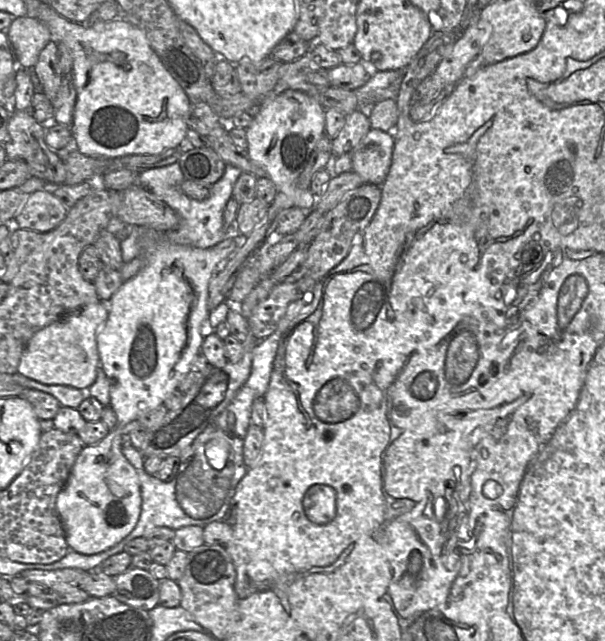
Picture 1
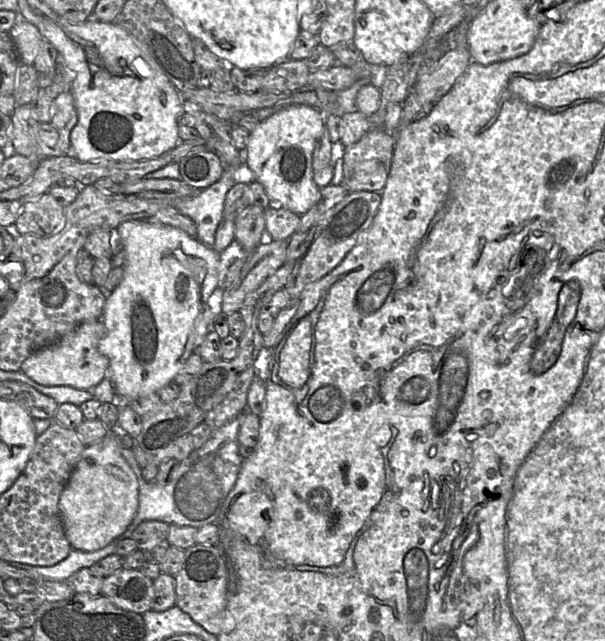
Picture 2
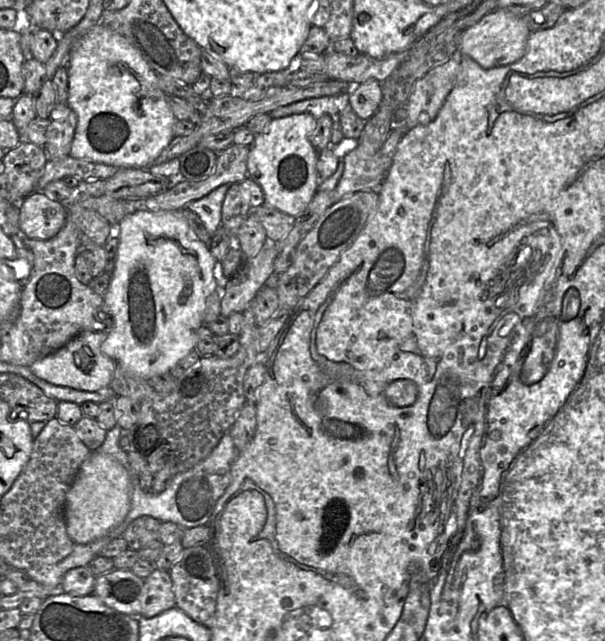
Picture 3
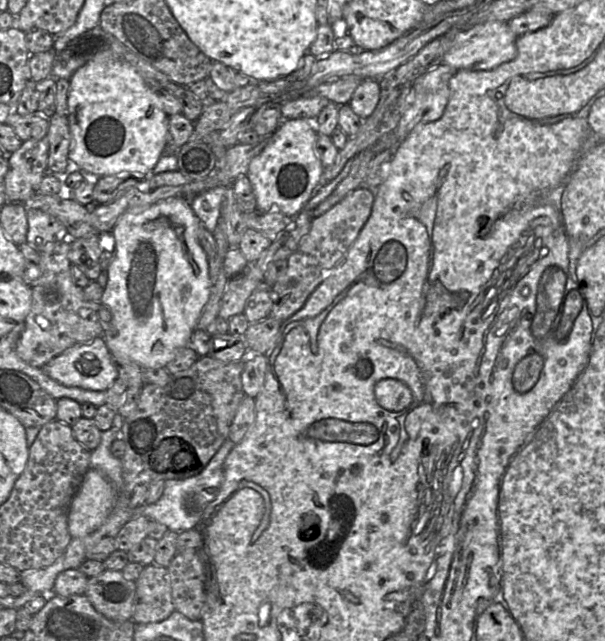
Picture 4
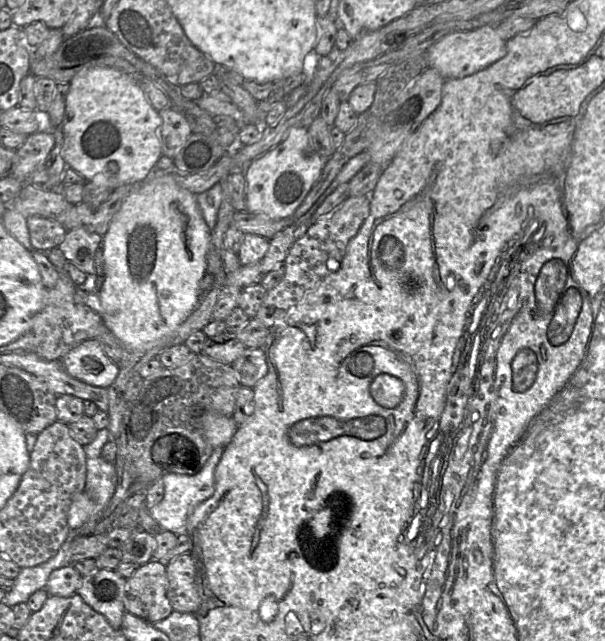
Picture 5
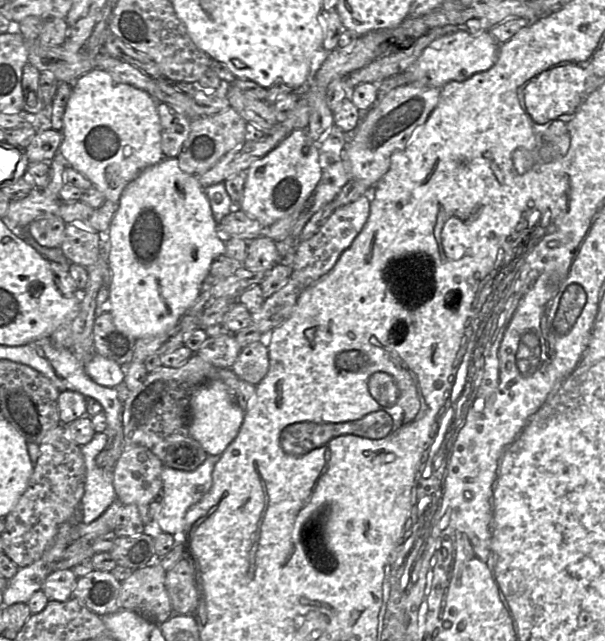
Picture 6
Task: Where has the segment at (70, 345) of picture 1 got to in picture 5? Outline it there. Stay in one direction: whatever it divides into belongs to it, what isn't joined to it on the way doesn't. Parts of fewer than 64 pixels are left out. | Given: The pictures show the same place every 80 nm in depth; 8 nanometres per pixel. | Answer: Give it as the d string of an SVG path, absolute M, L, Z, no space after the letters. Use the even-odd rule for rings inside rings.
M96 338L83 341L64 355L61 362L72 377L102 388L108 388L120 371Z

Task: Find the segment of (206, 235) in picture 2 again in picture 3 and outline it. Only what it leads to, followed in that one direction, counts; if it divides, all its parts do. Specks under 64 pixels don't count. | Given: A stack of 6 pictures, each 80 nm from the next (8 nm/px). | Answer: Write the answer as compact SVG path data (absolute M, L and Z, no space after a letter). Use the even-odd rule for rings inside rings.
M223 184L206 196L189 202L185 208L199 216L210 236L221 226L222 205L231 184Z

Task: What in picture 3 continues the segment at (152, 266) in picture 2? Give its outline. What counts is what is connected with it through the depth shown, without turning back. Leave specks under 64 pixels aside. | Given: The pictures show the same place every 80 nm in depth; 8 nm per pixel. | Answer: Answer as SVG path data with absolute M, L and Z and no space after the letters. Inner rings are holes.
M181 210L157 212L137 211L124 217L118 226L114 227L114 230L114 234L118 237L119 243L110 285L103 296L104 304L100 311L100 319L105 324L104 340L101 344L101 350L131 373L145 380L149 380L154 376L169 373L182 358L192 350L195 350L198 341L198 330L204 325L203 317L207 298L218 288L217 261L211 254L209 246L198 239Z

